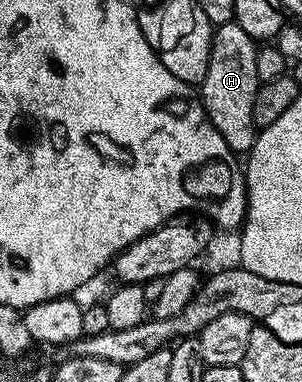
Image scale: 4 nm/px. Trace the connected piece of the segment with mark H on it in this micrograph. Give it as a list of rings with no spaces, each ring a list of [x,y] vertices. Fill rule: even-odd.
[[[231,22],[217,25],[210,47],[208,74],[200,85],[200,99],[206,118],[212,122],[212,126],[216,126],[220,138],[224,138],[224,142],[228,142],[236,154],[249,153],[256,135],[252,106],[256,102],[260,83],[256,74],[258,49],[259,45],[251,36],[244,34],[238,24]]]

